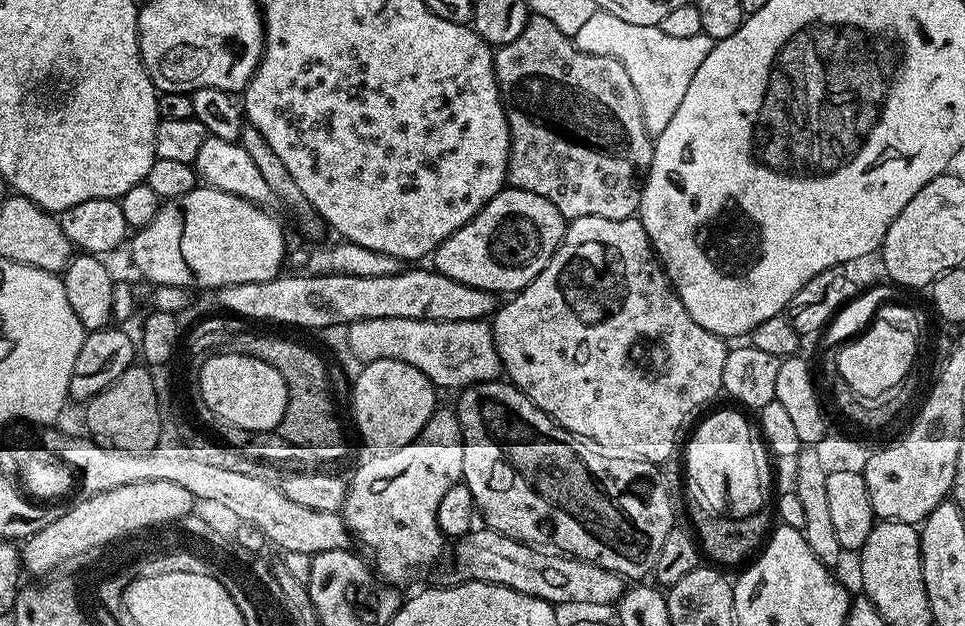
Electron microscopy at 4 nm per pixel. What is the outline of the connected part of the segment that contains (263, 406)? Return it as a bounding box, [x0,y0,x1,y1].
[199,352,290,432]

